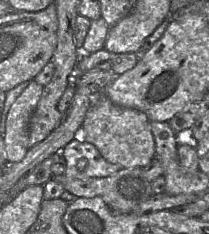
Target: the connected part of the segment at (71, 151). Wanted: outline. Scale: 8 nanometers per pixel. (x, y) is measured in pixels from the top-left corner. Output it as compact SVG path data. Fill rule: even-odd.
M81 136L70 141L60 153L66 161L66 170L64 175L68 178L87 179L107 177L122 169L119 164L108 162L93 144L84 141Z

